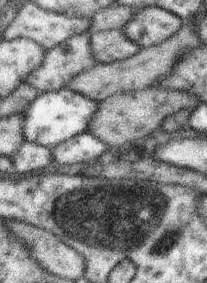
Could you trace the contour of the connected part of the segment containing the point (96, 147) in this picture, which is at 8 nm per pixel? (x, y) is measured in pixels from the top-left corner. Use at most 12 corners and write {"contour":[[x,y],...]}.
{"contour":[[85,131],[53,148],[53,164],[89,164],[111,146]]}

